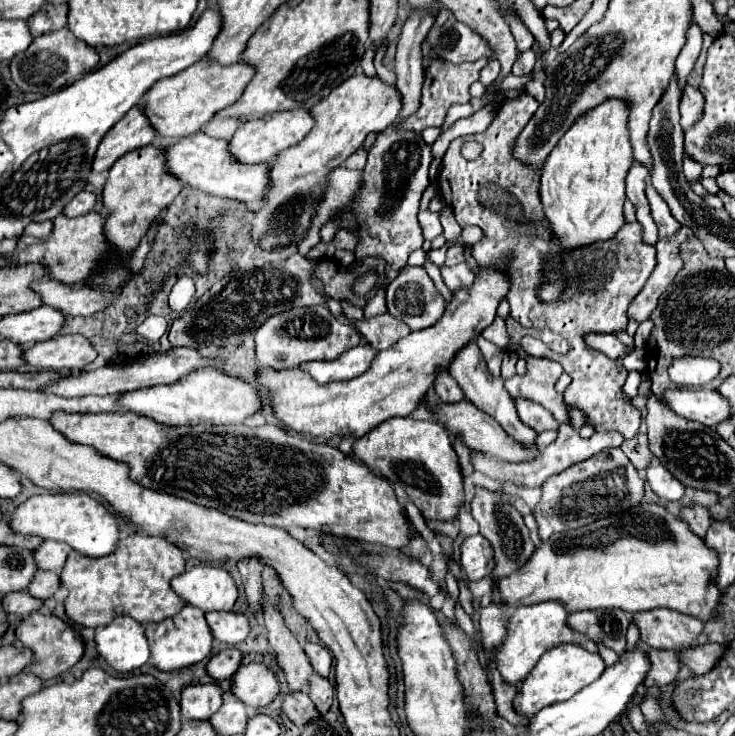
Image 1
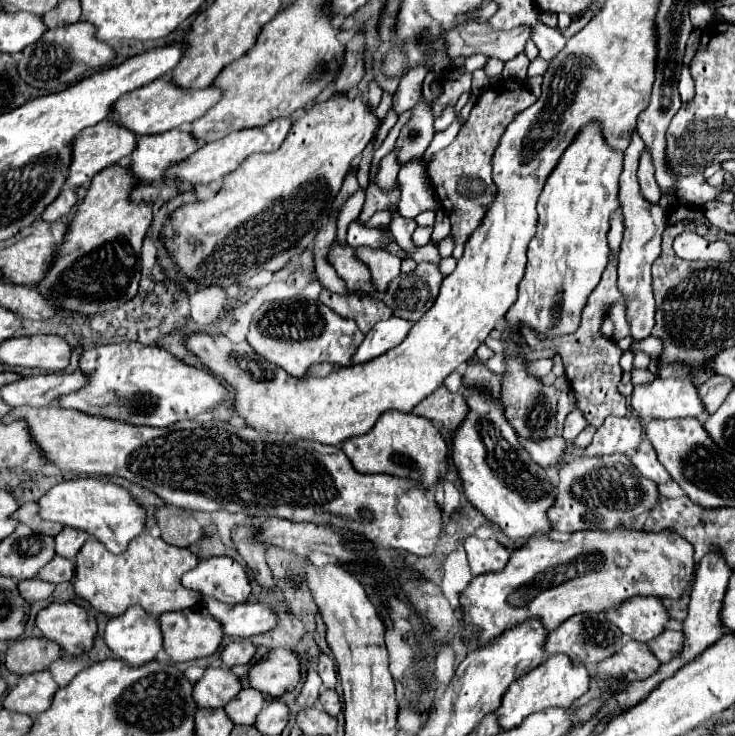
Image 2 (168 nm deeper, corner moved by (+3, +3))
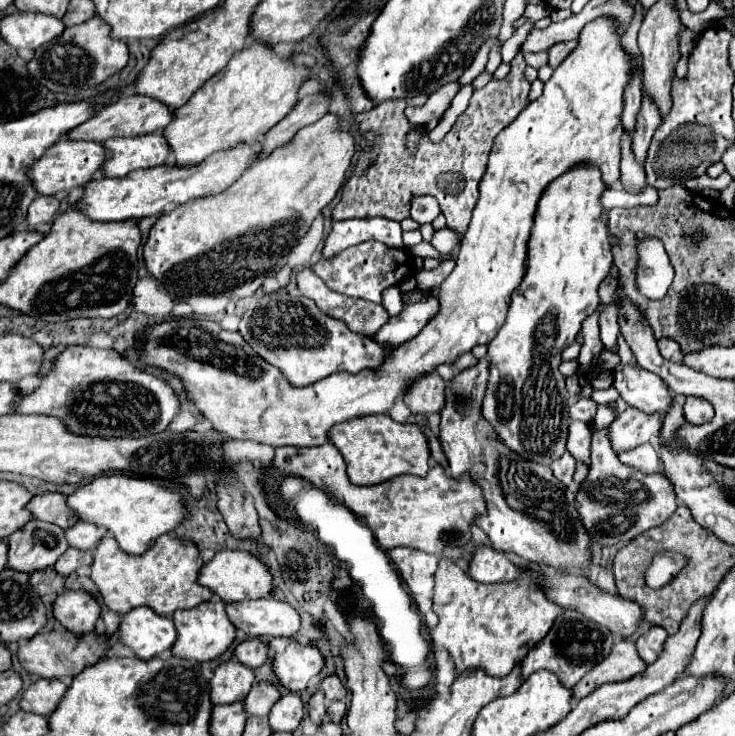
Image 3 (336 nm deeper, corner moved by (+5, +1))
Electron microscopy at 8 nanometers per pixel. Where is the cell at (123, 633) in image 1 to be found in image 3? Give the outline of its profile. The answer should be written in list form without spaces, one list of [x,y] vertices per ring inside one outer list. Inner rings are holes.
[[[135,607],[123,615],[121,643],[131,647],[139,659],[151,659],[173,647],[177,631],[173,619],[153,613],[149,607]]]

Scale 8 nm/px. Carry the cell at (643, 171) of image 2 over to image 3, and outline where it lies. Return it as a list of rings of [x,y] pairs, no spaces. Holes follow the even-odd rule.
[[[643,93],[643,101],[641,101],[641,111],[637,115],[637,123],[635,123],[635,135],[633,135],[633,151],[637,161],[643,165],[645,163],[645,155],[651,143],[651,137],[655,133],[655,129],[661,123],[661,115],[657,111],[657,105],[653,103],[649,93]]]

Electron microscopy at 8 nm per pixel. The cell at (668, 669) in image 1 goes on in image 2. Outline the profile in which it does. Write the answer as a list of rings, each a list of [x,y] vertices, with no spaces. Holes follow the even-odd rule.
[[[627,641],[619,653],[607,657],[607,661],[601,661],[595,667],[595,673],[607,681],[613,675],[623,675],[623,673],[627,681],[643,681],[655,675],[659,667],[661,667],[659,659],[651,653],[651,649],[645,643]]]

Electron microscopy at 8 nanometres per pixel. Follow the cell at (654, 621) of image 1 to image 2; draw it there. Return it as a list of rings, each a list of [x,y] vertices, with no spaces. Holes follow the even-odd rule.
[[[633,597],[619,609],[609,609],[605,615],[625,635],[641,643],[649,643],[659,637],[659,633],[665,631],[665,625],[671,619],[667,617],[663,603],[655,597]]]

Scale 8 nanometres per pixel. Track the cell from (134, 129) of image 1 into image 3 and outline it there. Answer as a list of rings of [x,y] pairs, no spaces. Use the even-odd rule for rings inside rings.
[[[63,137],[57,143],[53,143],[53,147],[49,147],[49,151],[45,151],[45,155],[37,159],[33,167],[29,167],[29,179],[33,179],[33,187],[39,195],[55,195],[61,191],[69,193],[89,183],[93,173],[101,169],[103,161],[105,161],[105,149],[101,143],[69,141],[67,137]]]

